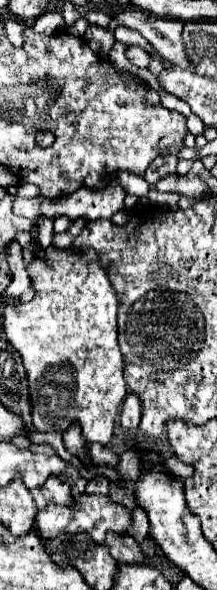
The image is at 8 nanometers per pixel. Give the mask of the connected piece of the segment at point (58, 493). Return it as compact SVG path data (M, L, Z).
M56 476L48 478L46 484L38 490L32 490L32 496L38 504L38 508L44 508L48 502L54 502L54 504L72 504L72 496L70 496L70 486L60 482Z

